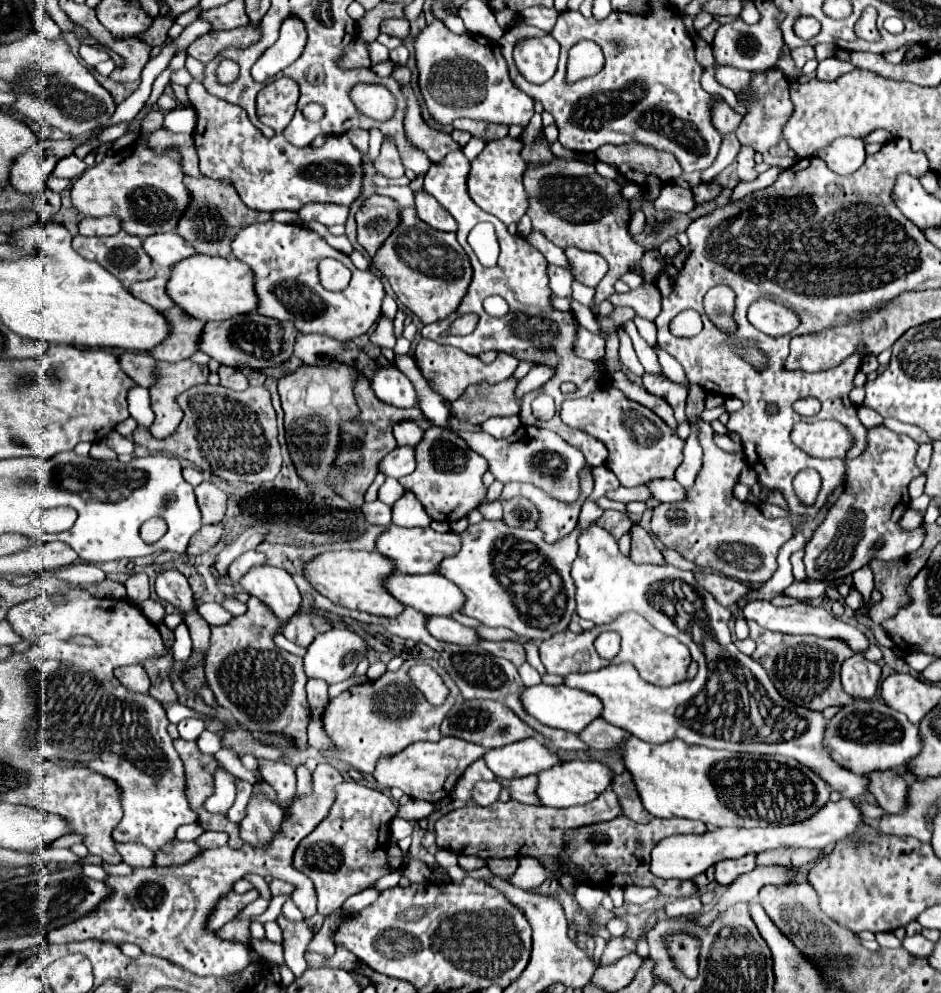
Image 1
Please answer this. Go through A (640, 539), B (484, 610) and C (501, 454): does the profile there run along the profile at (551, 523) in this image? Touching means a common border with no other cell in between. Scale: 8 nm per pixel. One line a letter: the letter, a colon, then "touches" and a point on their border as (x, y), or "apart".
A: apart
B: touches (556, 541)
C: touches (550, 495)

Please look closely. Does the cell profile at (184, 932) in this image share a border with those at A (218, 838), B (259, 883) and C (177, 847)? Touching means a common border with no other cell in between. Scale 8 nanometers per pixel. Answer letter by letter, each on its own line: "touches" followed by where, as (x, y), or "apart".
A: touches (215, 847)
B: touches (254, 874)
C: touches (180, 864)

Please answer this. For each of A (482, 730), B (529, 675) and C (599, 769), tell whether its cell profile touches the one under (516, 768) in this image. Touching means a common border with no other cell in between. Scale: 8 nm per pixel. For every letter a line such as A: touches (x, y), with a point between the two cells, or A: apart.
A: touches (512, 743)
B: apart
C: touches (550, 767)

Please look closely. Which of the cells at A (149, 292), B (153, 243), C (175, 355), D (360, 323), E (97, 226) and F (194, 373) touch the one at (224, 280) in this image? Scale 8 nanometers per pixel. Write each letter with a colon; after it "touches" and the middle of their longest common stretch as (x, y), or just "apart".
A: touches (169, 294)
B: touches (184, 259)
C: touches (189, 314)
D: touches (254, 278)
E: apart
F: apart

